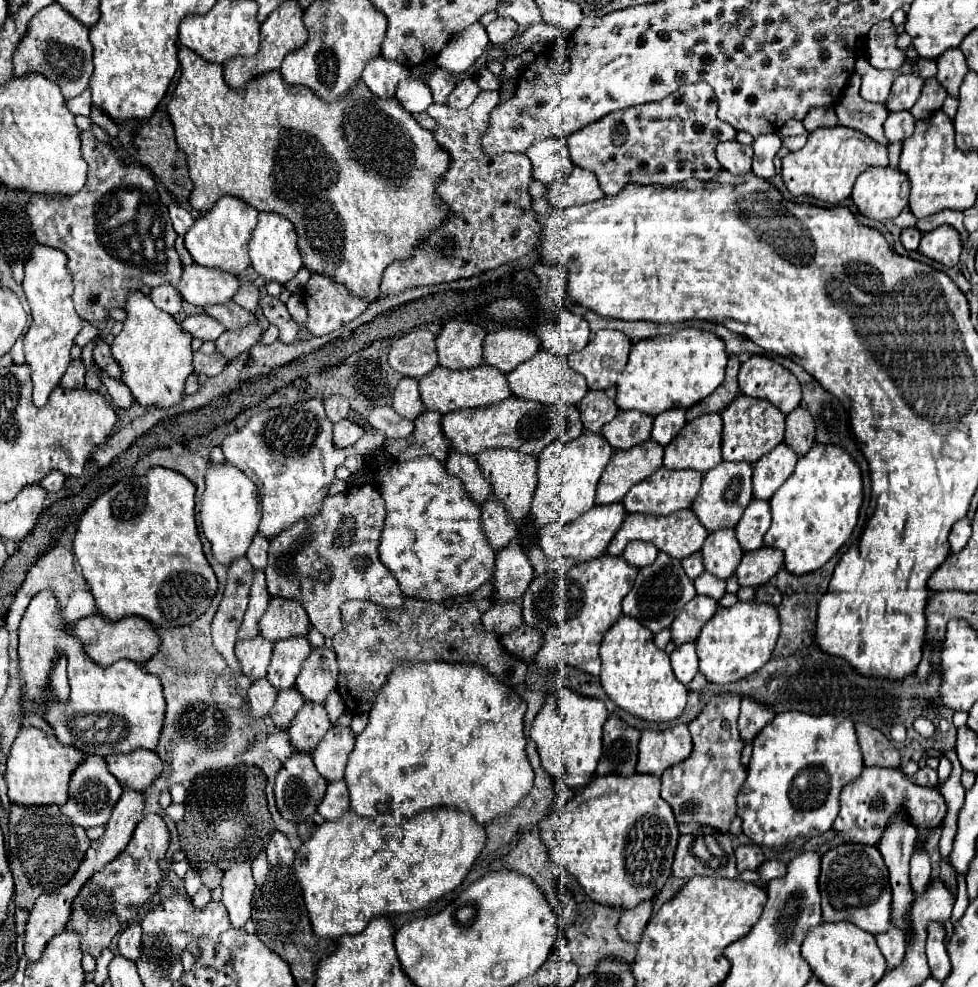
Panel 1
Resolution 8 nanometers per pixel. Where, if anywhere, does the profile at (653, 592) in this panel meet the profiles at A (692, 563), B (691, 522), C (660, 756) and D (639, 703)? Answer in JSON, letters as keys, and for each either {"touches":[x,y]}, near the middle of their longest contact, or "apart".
{"A":{"touches":[684,572]},"B":{"touches":[670,556]},"C":"apart","D":{"touches":[639,623]}}

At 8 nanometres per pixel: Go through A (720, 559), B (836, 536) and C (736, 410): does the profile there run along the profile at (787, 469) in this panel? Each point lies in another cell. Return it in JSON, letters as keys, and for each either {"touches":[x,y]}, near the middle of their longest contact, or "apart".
{"A":"apart","B":{"touches":[785,479]},"C":{"touches":[767,453]}}

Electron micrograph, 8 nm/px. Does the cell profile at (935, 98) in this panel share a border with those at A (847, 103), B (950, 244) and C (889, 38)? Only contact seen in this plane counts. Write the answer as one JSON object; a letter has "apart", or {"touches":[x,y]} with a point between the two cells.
{"A":"apart","B":"apart","C":"apart"}

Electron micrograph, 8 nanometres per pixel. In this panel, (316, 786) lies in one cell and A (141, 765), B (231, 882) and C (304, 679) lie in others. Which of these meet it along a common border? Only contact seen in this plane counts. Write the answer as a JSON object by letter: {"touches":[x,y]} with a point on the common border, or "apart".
{"A":"apart","B":"apart","C":"apart"}

